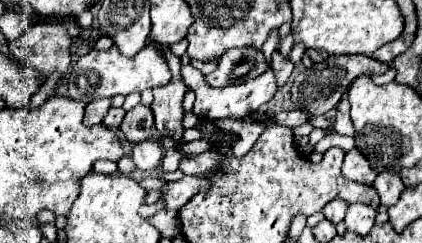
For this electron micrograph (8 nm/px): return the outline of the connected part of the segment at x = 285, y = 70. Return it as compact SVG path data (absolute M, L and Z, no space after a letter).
M275 50L273 56L271 56L271 70L275 72L277 84L283 86L283 84L287 82L287 78L291 76L291 72L293 72L293 64L291 64L291 60L285 58L279 50Z

